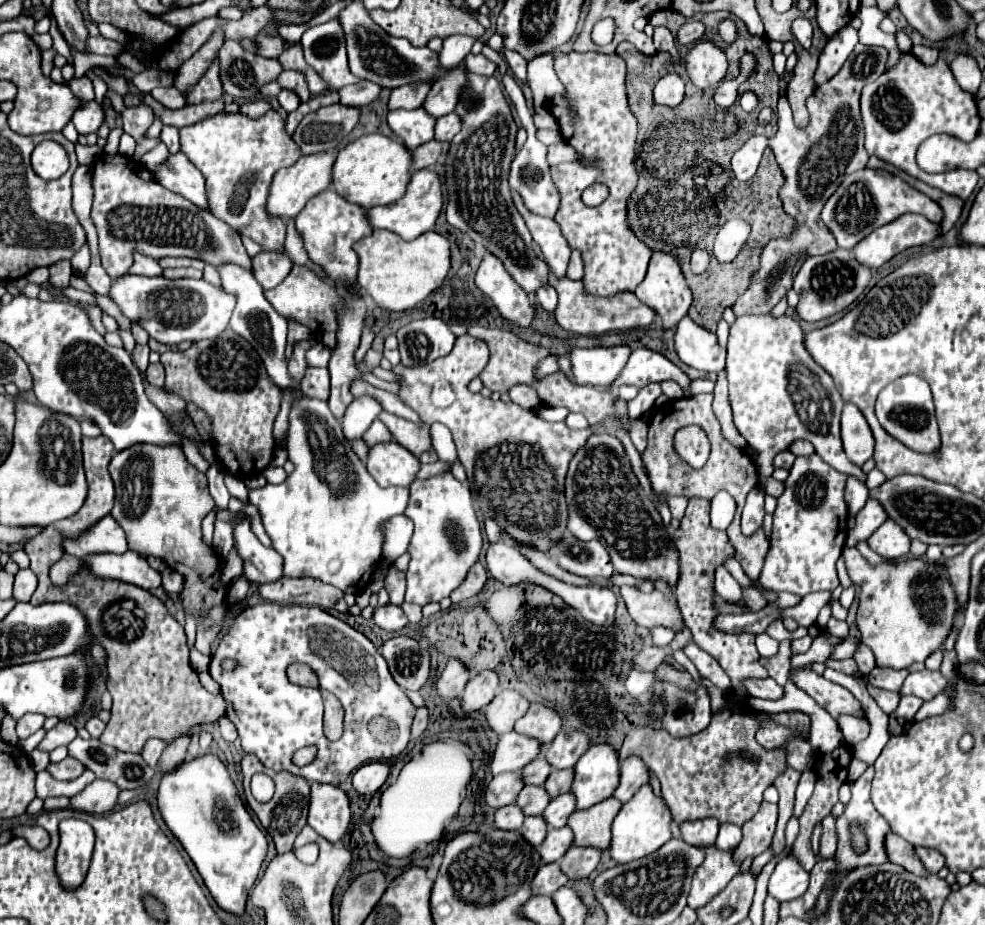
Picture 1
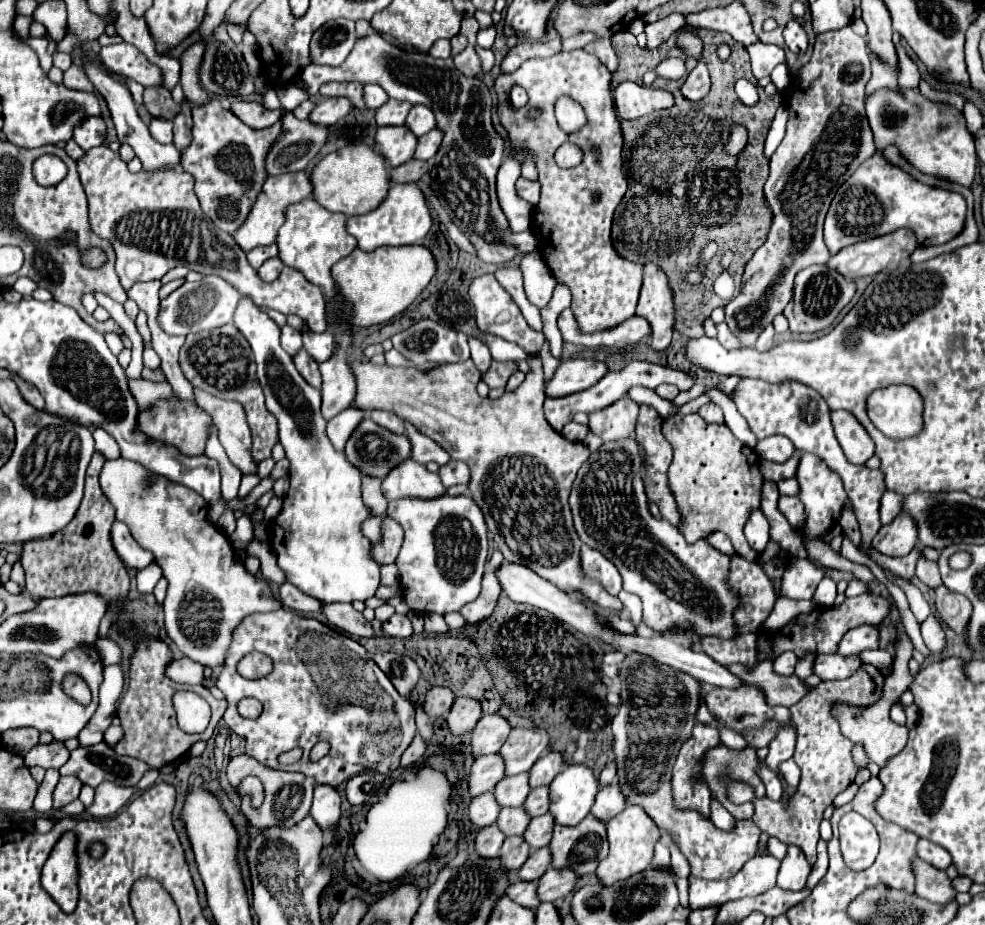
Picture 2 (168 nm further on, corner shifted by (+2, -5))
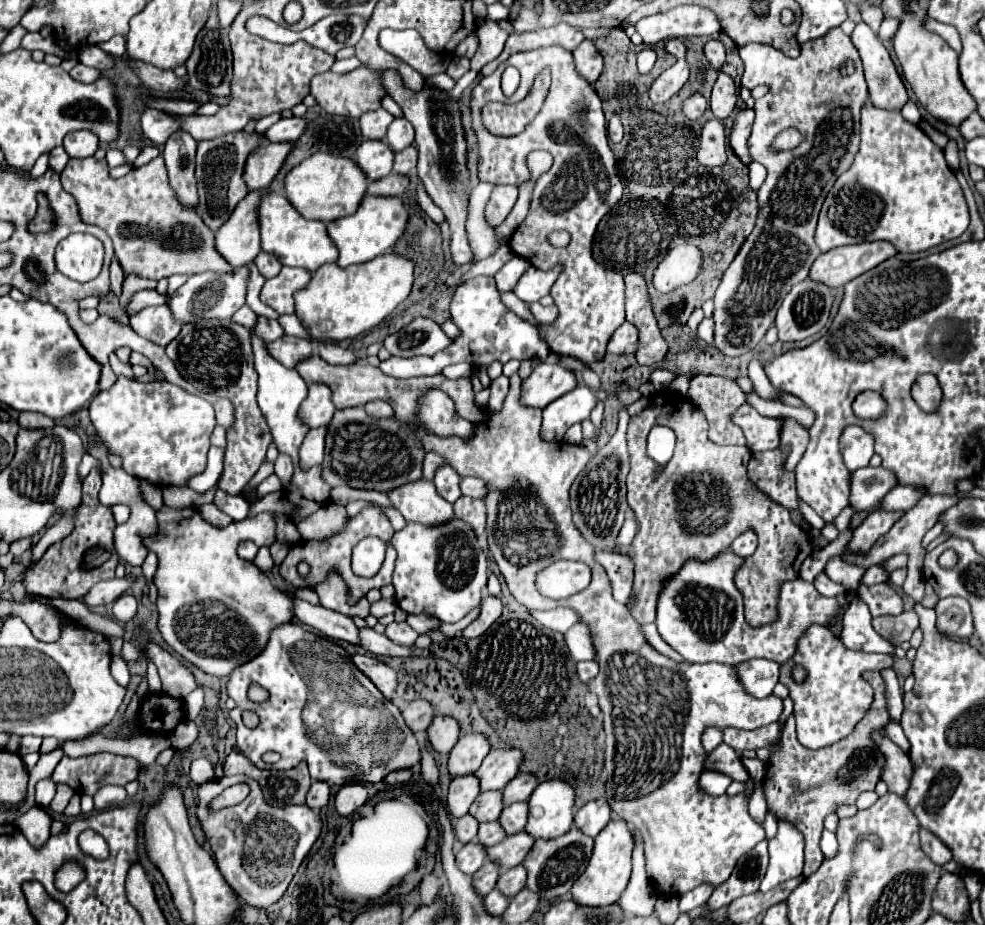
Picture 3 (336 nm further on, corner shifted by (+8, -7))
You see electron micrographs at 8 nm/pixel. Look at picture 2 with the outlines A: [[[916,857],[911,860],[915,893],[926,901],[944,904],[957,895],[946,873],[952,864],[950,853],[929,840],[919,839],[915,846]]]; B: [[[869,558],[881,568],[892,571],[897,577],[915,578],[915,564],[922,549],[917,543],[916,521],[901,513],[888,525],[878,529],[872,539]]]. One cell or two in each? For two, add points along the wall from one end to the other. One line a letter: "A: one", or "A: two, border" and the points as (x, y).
A: two, border (917, 854), (937, 869), (945, 871)
B: two, border (917, 543), (907, 554), (902, 556), (889, 556), (880, 553), (872, 547)

